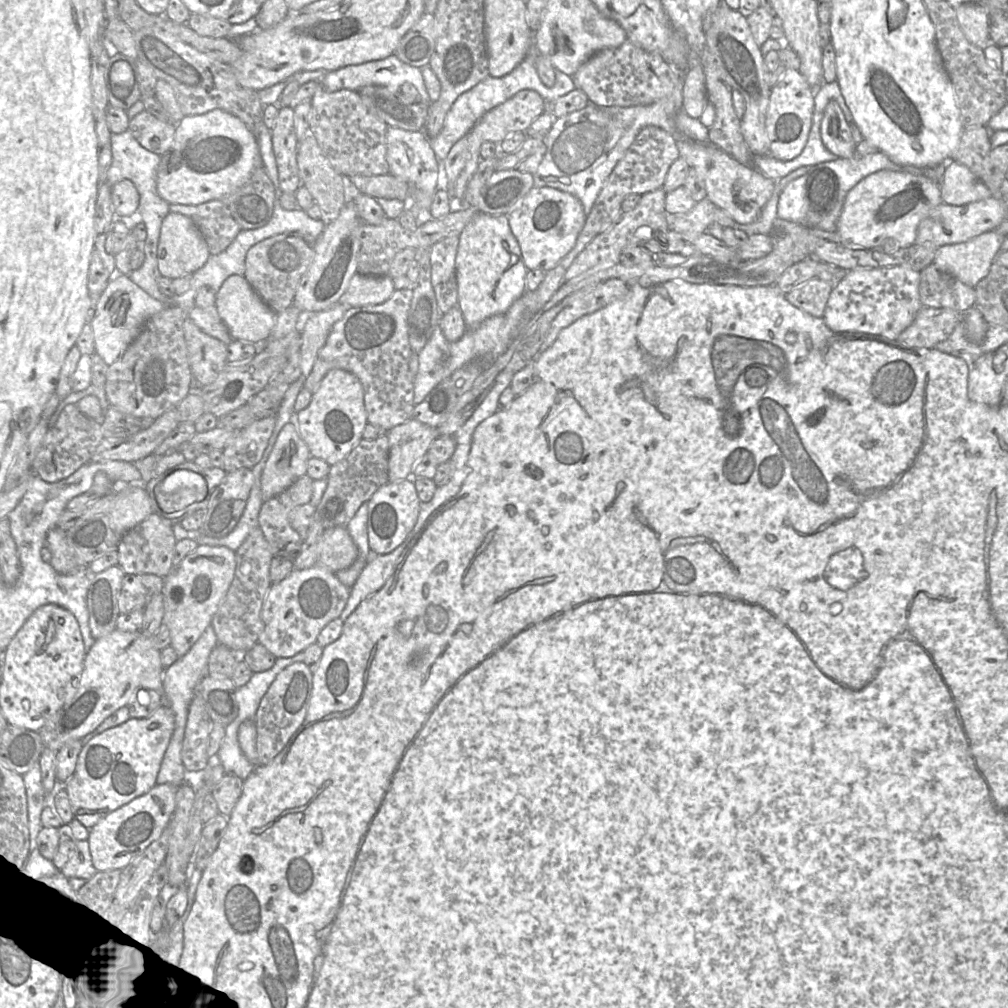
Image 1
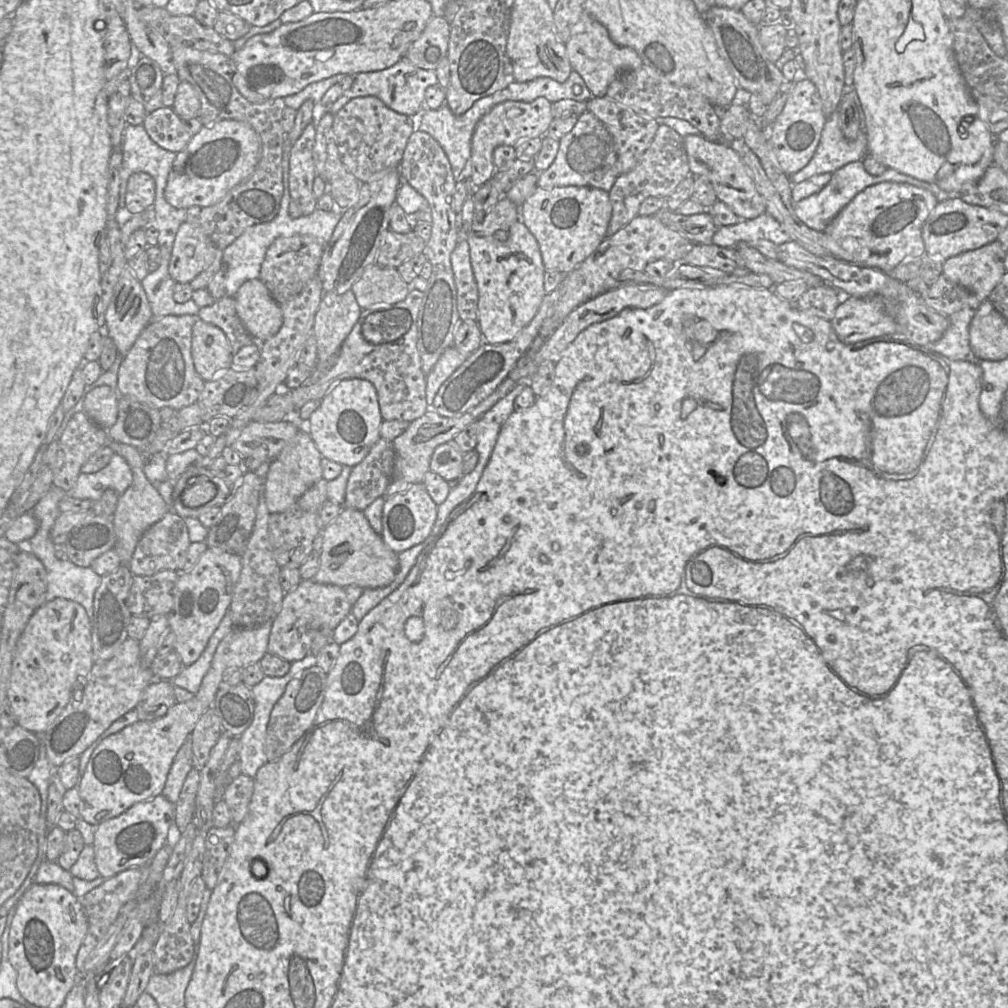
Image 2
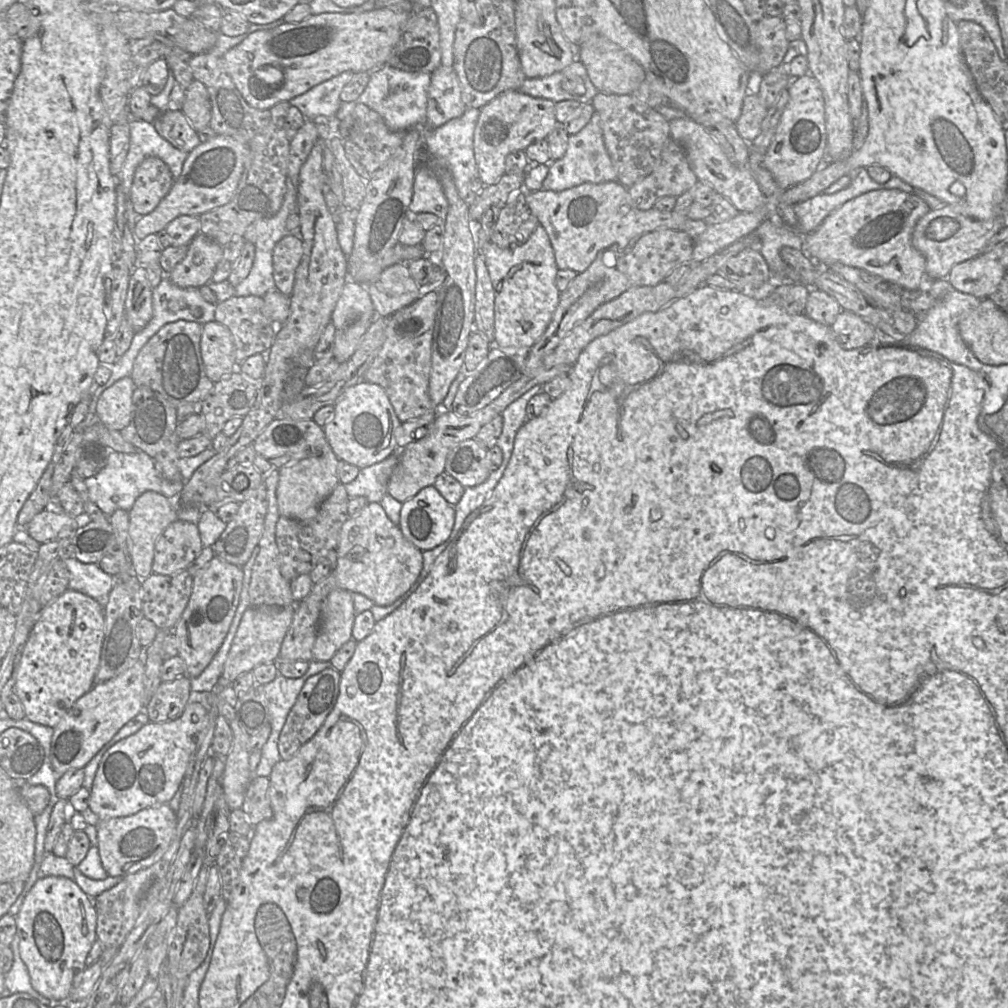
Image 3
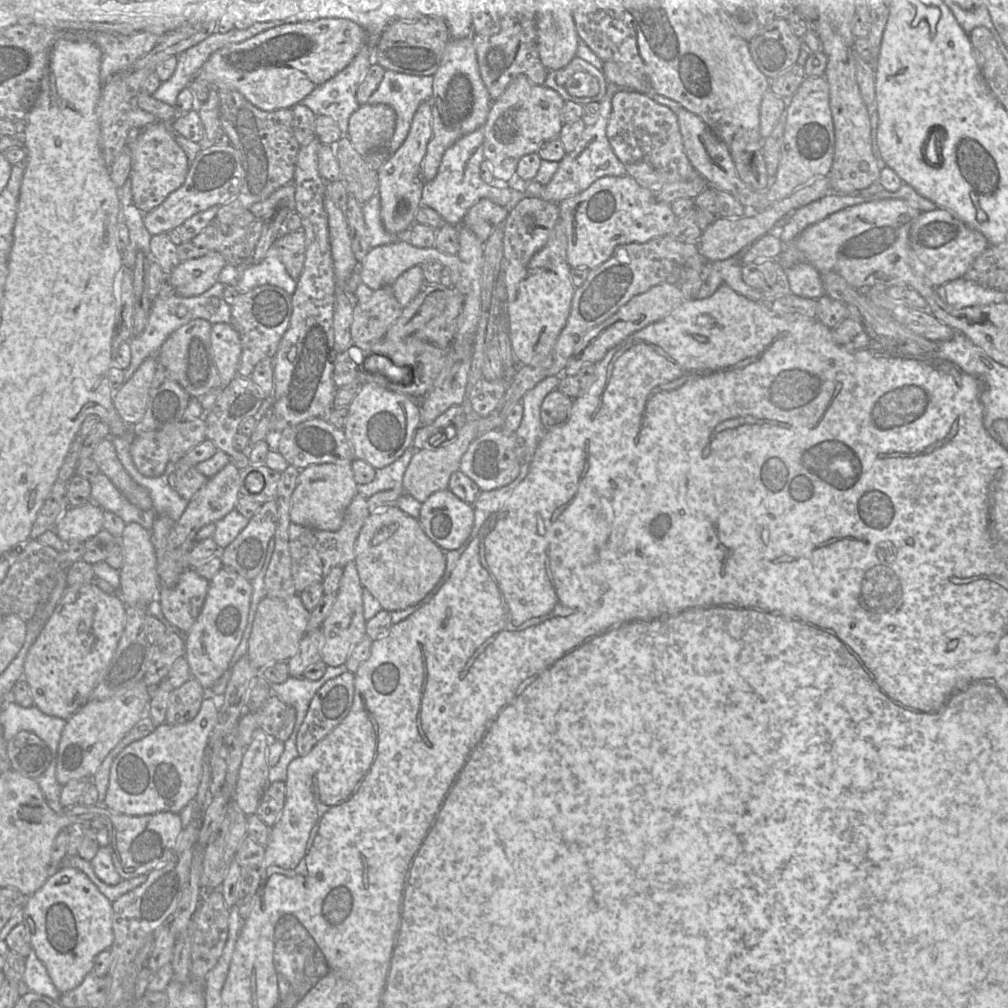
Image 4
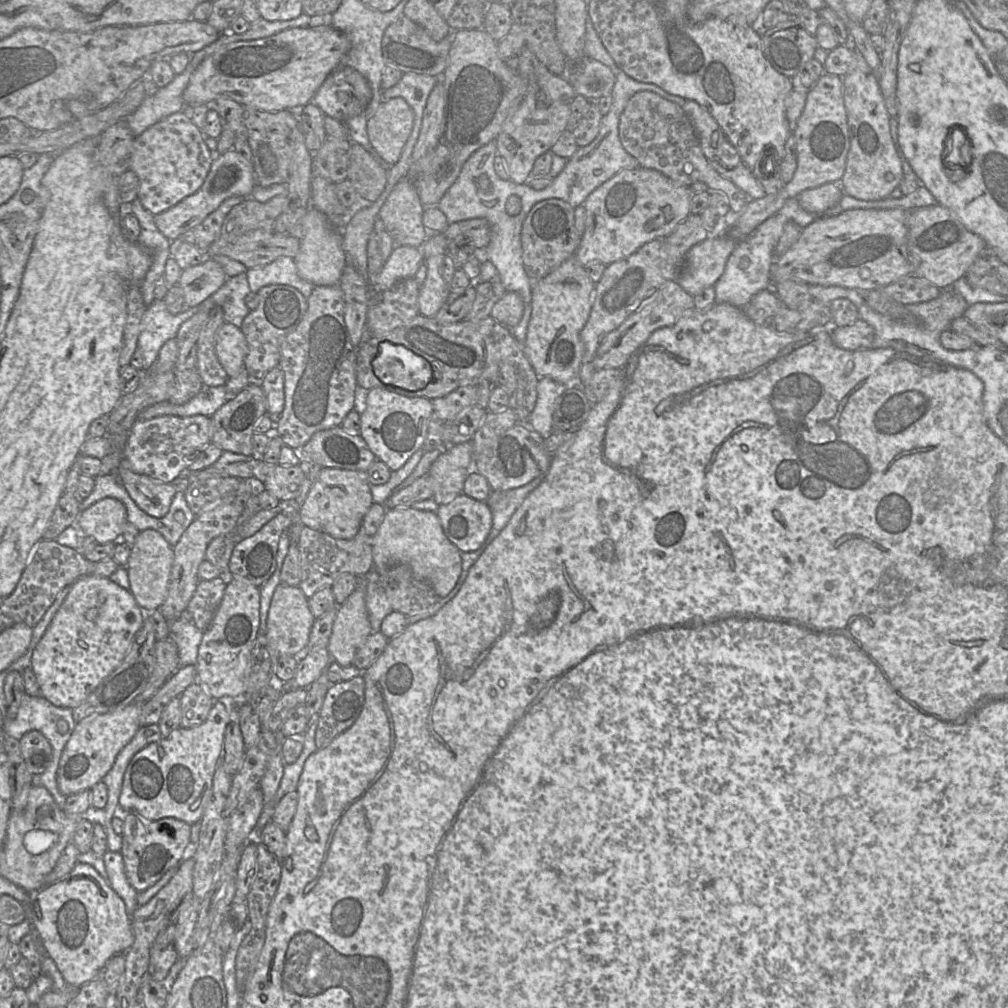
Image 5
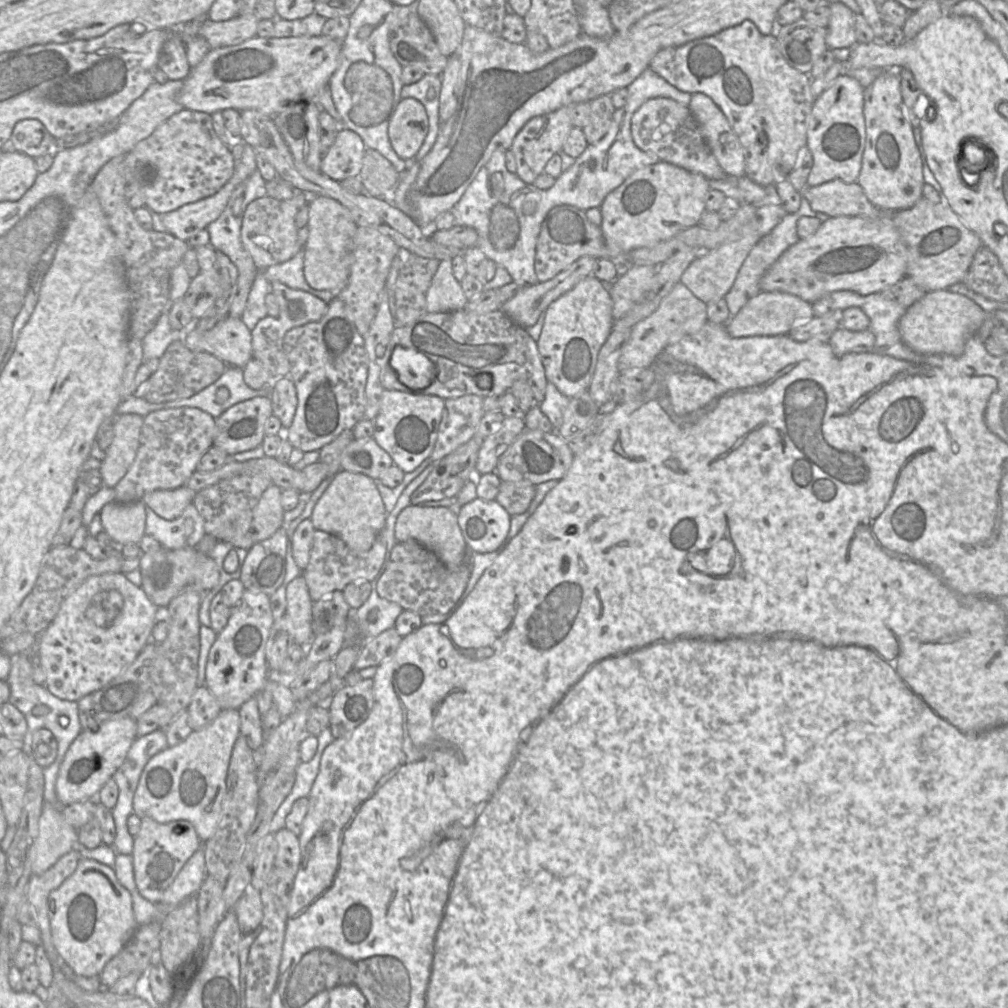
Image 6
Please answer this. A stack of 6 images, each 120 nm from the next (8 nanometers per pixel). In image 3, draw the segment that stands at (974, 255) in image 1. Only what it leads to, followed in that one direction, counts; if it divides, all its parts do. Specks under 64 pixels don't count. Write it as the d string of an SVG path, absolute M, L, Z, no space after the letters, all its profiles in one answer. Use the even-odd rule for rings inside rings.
M980 254L955 265L946 279L955 290L981 300L989 298L1006 273L996 258Z

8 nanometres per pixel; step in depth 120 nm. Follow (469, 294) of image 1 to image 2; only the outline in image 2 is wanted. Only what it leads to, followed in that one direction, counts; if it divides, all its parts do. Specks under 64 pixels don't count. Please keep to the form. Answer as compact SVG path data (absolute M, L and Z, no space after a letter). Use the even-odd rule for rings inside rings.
M472 197L464 202L461 211L461 239L466 239L470 250L471 266L478 287L478 319L484 341L500 344L511 341L533 319L544 296L546 269L539 244L527 226L516 221L505 241L494 237L468 235L473 224L475 207Z

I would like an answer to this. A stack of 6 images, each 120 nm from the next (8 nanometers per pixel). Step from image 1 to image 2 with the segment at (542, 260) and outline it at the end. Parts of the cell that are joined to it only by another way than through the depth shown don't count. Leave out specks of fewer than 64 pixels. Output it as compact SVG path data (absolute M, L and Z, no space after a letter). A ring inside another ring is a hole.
M584 186L537 187L520 206L520 220L536 238L545 269L564 274L572 272L599 247L607 236L611 217L609 193Z

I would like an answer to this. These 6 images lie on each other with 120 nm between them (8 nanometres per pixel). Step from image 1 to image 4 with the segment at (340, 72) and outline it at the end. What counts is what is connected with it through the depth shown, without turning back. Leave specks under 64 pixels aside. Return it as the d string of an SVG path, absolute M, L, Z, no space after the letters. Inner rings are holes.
M386 70L367 103L386 104L396 113L394 134L385 149L393 154L406 139L415 112L432 96L433 76L418 76Z

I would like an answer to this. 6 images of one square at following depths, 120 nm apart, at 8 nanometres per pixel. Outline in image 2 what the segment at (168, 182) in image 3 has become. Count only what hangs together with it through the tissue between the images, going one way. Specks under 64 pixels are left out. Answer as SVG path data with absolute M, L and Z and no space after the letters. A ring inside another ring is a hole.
M132 174L126 186L125 207L132 214L139 214L151 208L155 201L155 188L155 180L150 174Z

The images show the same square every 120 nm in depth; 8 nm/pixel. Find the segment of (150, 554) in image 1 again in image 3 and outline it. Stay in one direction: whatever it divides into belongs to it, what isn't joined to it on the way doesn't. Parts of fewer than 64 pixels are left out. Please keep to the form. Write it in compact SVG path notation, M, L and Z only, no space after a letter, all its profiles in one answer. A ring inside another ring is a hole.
M178 519L162 532L155 543L152 572L171 575L186 570L203 547L197 525Z

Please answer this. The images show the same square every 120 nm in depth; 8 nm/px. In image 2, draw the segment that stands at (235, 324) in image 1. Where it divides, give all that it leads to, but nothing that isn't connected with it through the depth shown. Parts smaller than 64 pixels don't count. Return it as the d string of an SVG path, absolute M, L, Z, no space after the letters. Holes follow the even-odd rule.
M259 279L247 280L240 286L234 298L237 315L255 341L263 342L277 333L282 325L281 308L273 300L264 283Z

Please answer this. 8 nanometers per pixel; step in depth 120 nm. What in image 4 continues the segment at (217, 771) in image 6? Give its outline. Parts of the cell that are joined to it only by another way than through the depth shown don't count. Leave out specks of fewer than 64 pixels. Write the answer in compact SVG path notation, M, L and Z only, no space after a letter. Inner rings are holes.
M204 698L196 717L188 723L157 726L148 736L125 747L114 759L103 804L129 816L159 812L180 814L197 794L202 775L204 751L218 719L213 699Z

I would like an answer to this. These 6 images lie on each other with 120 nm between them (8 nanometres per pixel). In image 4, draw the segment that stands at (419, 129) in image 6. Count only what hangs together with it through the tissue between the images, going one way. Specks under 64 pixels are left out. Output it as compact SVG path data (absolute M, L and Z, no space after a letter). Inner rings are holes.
M368 103L350 116L346 135L361 154L385 149L395 130L396 113L386 104Z

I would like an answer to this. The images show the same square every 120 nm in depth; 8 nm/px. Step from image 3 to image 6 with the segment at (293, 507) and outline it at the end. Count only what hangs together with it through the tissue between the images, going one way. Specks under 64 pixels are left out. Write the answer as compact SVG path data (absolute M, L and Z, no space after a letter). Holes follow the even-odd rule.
M339 471L332 476L309 519L316 530L337 536L351 549L367 551L384 529L388 513L374 479L361 473Z

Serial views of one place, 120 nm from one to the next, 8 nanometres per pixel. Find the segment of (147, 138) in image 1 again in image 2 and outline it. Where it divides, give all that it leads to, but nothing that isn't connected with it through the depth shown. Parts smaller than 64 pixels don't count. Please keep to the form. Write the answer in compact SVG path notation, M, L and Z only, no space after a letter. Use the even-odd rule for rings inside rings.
M164 106L147 113L142 125L156 144L175 153L183 150L192 137L186 122L172 107Z

